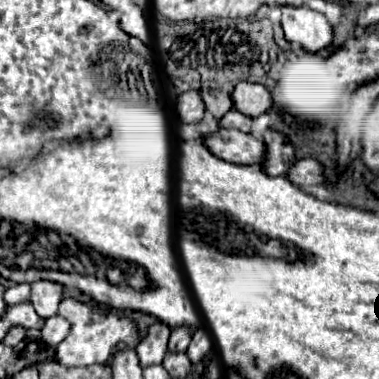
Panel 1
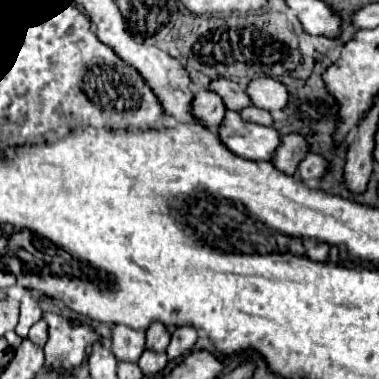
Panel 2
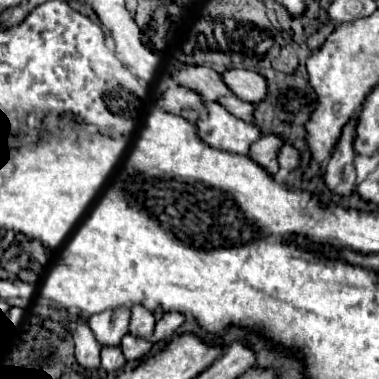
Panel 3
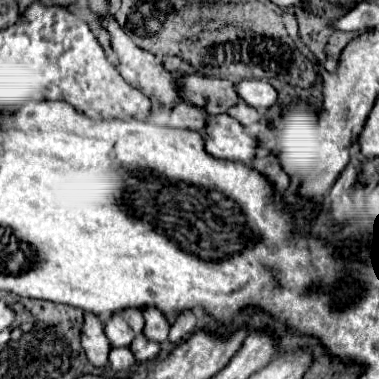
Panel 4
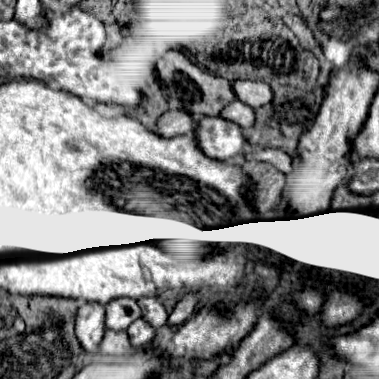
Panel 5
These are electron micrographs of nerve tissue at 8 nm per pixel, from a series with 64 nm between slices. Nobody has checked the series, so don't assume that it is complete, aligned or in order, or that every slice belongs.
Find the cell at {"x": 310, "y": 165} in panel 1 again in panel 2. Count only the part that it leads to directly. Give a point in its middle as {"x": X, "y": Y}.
{"x": 312, "y": 167}

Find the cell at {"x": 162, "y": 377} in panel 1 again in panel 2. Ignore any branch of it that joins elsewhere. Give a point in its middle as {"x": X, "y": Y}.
{"x": 129, "y": 375}

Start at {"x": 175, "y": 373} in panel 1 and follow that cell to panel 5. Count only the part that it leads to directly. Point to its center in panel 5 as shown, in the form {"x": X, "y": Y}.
{"x": 139, "y": 333}

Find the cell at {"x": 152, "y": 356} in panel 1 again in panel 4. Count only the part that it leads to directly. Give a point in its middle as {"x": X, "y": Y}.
{"x": 122, "y": 329}

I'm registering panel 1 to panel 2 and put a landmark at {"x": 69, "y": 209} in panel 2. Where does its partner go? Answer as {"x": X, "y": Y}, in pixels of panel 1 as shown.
{"x": 86, "y": 205}

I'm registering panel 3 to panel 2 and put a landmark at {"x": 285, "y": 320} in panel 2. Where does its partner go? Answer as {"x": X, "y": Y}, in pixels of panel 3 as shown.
{"x": 275, "y": 314}

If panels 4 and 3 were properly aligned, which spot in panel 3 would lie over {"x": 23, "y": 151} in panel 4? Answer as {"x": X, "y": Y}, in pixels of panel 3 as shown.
{"x": 37, "y": 159}

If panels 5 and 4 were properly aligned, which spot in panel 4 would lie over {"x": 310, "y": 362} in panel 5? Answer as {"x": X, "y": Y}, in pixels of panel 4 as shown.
{"x": 314, "y": 350}

